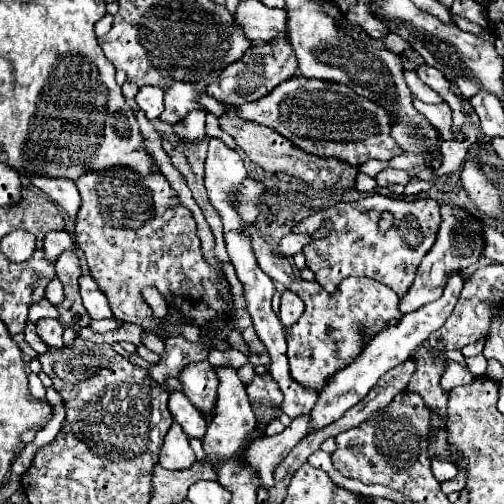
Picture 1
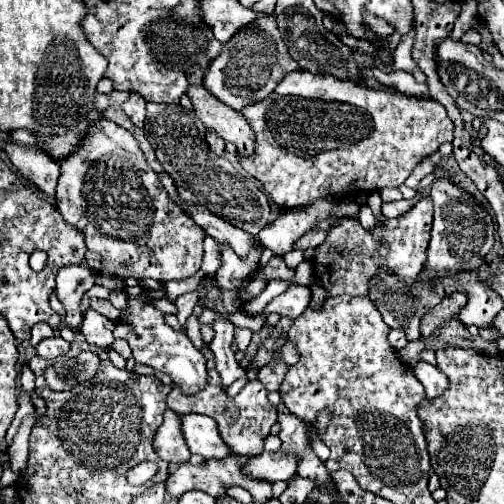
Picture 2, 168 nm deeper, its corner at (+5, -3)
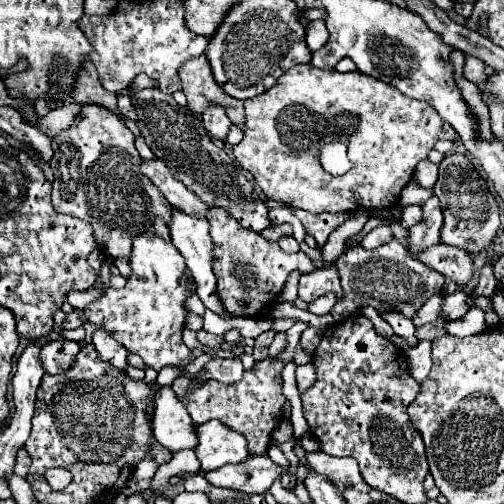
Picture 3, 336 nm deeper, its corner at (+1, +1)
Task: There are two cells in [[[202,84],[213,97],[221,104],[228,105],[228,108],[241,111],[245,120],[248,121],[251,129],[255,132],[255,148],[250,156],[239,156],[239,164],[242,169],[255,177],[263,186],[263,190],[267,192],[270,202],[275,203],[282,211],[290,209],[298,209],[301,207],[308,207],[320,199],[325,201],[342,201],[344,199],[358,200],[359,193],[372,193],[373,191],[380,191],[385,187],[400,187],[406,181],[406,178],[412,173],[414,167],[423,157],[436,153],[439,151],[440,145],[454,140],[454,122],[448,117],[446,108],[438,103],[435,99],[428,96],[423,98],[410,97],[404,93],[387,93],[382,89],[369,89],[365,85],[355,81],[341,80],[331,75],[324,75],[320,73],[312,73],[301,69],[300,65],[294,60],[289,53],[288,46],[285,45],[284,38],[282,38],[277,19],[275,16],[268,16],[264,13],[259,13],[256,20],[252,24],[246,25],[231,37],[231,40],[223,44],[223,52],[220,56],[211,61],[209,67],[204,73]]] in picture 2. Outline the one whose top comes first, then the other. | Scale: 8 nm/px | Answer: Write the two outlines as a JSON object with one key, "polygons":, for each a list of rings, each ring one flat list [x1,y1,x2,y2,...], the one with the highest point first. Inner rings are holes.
{"polygons":[[[259,13,252,24,240,29,231,40,223,44,223,52,207,67,202,84,221,104,241,111,252,103,266,99,288,73,298,68,300,65,289,53,275,16]],[[301,68,288,73,266,99,242,108,241,113,255,132,256,145,250,156,238,154,239,164,264,185,270,202,282,211,308,207,320,199,358,200,359,193,400,187,423,157,436,153,440,145,454,140,454,122,446,108,435,99,369,89,355,81]]]}

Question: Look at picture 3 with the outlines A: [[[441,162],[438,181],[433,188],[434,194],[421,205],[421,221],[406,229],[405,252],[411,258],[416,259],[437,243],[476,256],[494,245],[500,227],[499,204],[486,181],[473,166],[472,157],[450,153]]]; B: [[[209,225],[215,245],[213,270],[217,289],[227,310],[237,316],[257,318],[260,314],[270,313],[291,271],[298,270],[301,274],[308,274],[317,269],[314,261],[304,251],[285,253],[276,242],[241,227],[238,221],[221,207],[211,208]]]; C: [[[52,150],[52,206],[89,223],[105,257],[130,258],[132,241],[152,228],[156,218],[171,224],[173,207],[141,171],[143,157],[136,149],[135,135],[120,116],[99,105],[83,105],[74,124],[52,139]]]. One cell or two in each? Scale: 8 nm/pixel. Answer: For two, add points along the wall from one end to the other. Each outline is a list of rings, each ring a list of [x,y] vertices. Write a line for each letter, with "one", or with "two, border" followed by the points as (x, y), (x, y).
A: two, border (433, 195), (439, 201), (442, 213), (442, 226), (439, 232), (440, 242)
B: one
C: one

